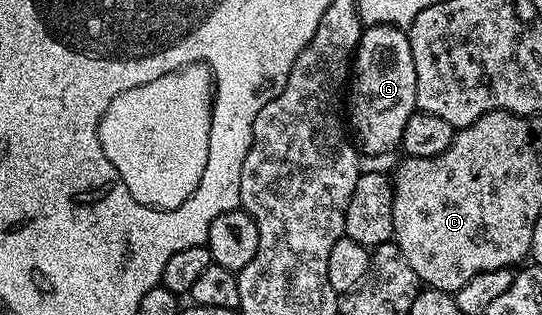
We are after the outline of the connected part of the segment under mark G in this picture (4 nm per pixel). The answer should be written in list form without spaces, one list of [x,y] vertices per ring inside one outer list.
[[[395,24],[365,27],[350,72],[352,77],[346,88],[346,120],[359,151],[365,156],[393,151],[400,143],[402,130],[406,130],[406,122],[410,122],[413,112],[417,111],[414,54],[410,54],[407,31]]]

